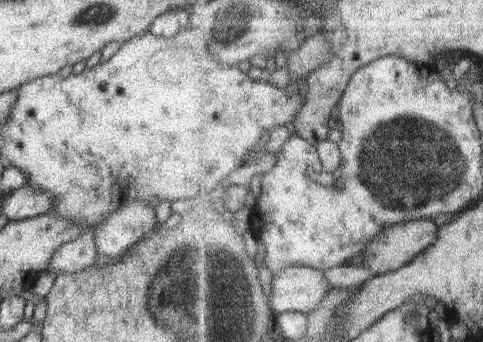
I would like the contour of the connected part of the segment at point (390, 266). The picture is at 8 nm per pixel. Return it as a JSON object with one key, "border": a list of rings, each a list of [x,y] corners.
{"border":[[[432,218],[417,219],[386,227],[377,238],[371,240],[369,246],[364,250],[366,259],[364,266],[376,272],[377,275],[408,267],[417,256],[438,241],[439,231],[439,224],[433,222]]]}

